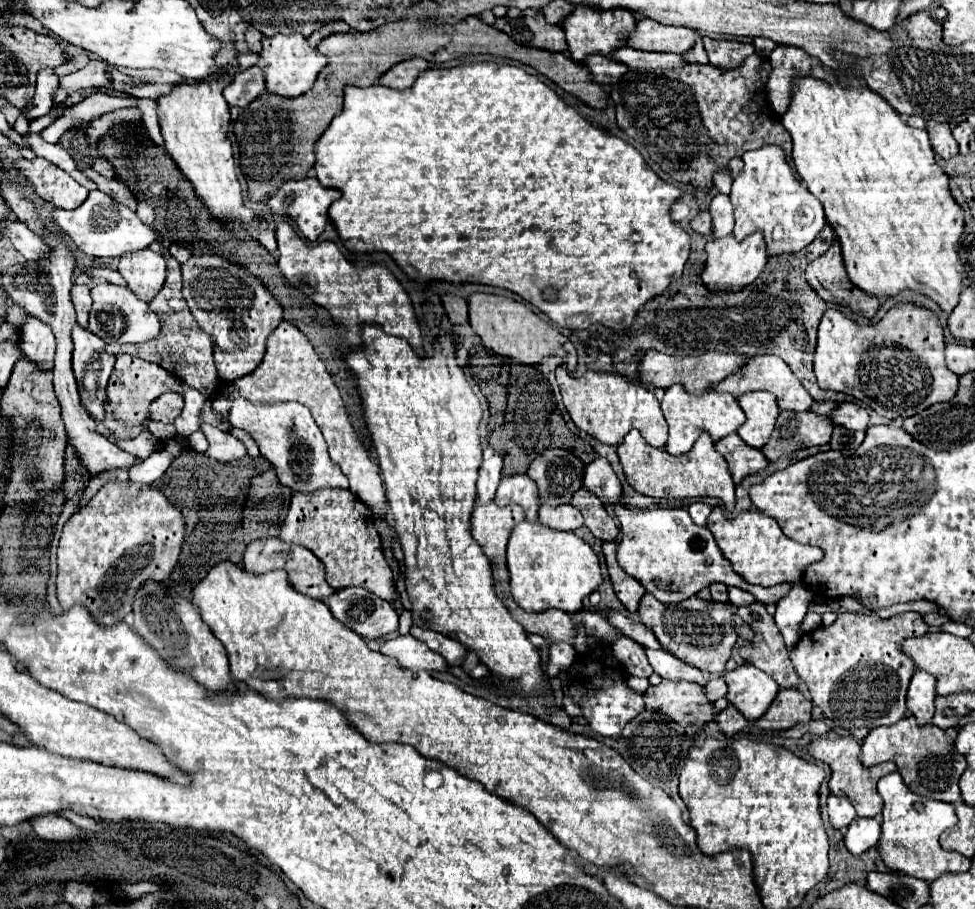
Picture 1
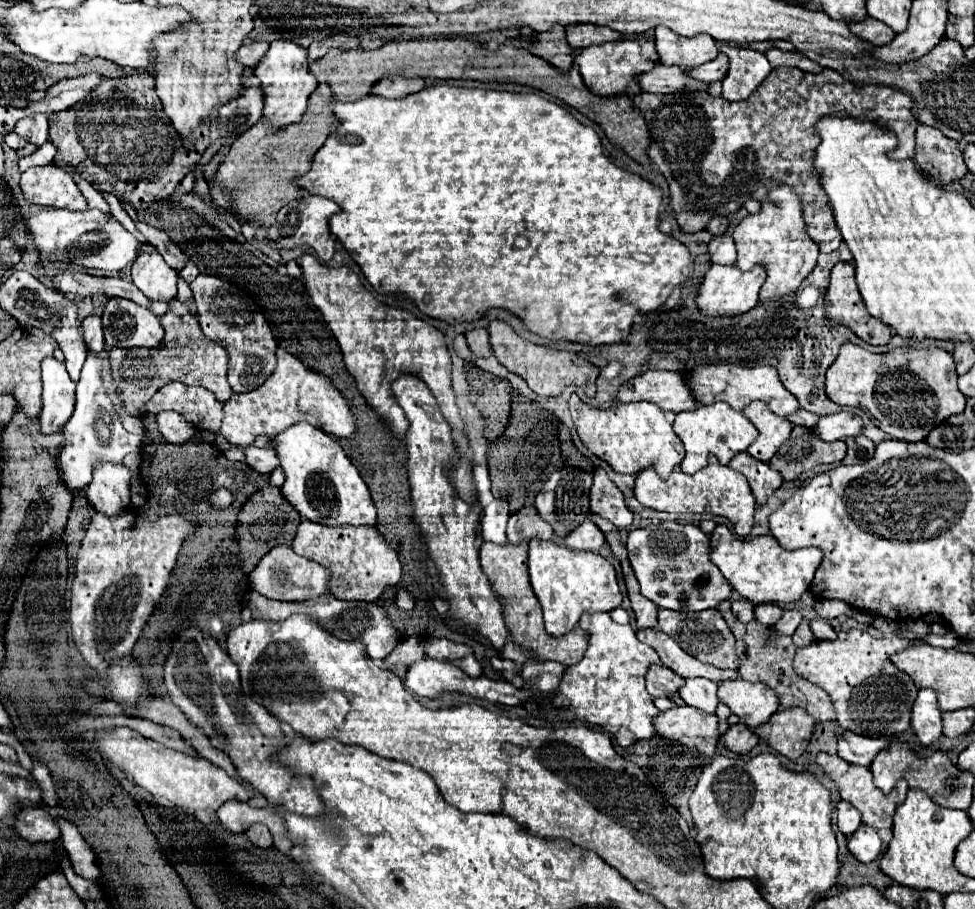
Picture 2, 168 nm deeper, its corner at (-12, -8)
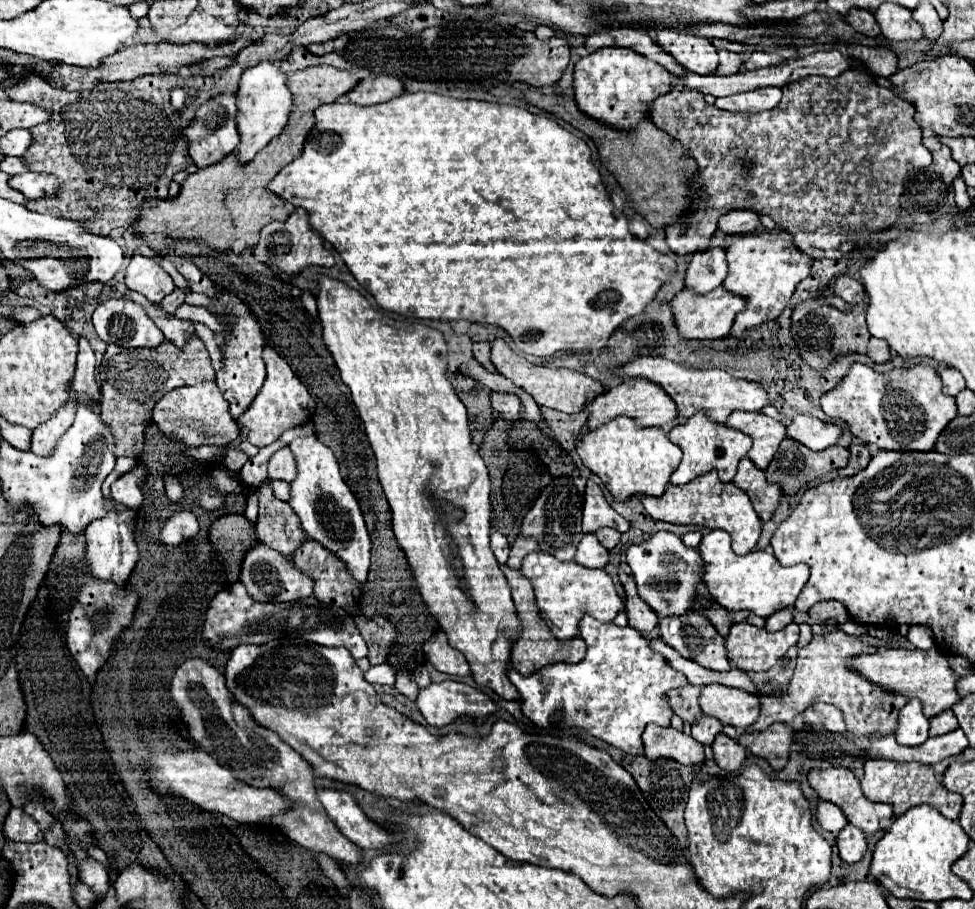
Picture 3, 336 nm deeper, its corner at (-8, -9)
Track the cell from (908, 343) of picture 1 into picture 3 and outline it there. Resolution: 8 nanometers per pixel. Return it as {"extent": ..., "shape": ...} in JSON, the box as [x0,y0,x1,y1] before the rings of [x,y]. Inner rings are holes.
{"extent":[822,364,958,452],"shape":[[[854,364],[848,376],[844,376],[844,380],[838,384],[838,388],[824,394],[822,410],[828,418],[846,422],[850,432],[864,444],[876,444],[876,448],[880,450],[896,452],[930,452],[936,448],[936,440],[940,432],[946,428],[946,424],[958,416],[954,398],[946,398],[940,388],[942,382],[936,370],[930,366],[916,366],[910,370],[894,368],[886,374],[878,374],[866,364]]]}

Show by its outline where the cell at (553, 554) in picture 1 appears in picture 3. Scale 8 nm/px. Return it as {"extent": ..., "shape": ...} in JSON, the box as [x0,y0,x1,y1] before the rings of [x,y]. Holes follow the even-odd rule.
{"extent":[522,550,620,640],"shape":[[[540,550],[528,554],[522,562],[522,574],[530,580],[534,588],[534,600],[540,610],[540,616],[552,630],[552,634],[560,640],[570,640],[578,636],[578,624],[584,614],[600,622],[612,622],[620,608],[620,596],[616,594],[612,578],[606,570],[594,570],[578,566],[576,562],[560,562],[550,554],[542,554]]]}

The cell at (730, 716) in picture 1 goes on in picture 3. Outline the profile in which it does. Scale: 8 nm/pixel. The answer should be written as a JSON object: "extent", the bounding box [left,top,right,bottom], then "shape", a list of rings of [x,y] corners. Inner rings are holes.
{"extent":[714,734,746,772],"shape":[[[718,734],[714,740],[714,762],[728,772],[734,772],[742,766],[742,762],[746,760],[746,750],[732,738],[728,738],[726,734]]]}

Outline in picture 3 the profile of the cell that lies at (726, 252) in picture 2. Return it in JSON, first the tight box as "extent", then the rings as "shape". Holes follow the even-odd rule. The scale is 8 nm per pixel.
{"extent":[684,248,726,294],"shape":[[[712,248],[692,256],[684,286],[696,294],[708,294],[722,284],[722,278],[726,278],[726,254],[720,248]]]}

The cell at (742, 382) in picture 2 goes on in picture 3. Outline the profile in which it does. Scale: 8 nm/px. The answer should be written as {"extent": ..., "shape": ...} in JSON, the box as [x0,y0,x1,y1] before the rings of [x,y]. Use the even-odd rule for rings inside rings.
{"extent":[612,356,770,424],"shape":[[[638,356],[632,362],[614,368],[612,374],[620,376],[620,378],[644,378],[648,382],[658,384],[674,400],[674,404],[678,408],[680,424],[684,424],[696,412],[704,412],[712,422],[724,424],[734,410],[758,412],[758,410],[762,410],[762,406],[770,404],[770,398],[766,398],[766,390],[762,388],[762,384],[748,382],[748,380],[736,380],[728,372],[716,370],[716,368],[714,370],[684,368],[662,356]]]}

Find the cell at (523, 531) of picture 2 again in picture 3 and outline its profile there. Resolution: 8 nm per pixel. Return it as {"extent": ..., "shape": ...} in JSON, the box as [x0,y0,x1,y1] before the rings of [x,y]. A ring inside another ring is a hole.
{"extent":[506,536,538,570],"shape":[[[518,536],[516,542],[514,542],[514,546],[510,548],[510,558],[508,558],[506,564],[508,564],[510,568],[518,570],[520,564],[522,564],[522,560],[524,560],[524,556],[530,554],[530,552],[536,552],[536,550],[538,550],[538,544],[536,544],[532,538]]]}

